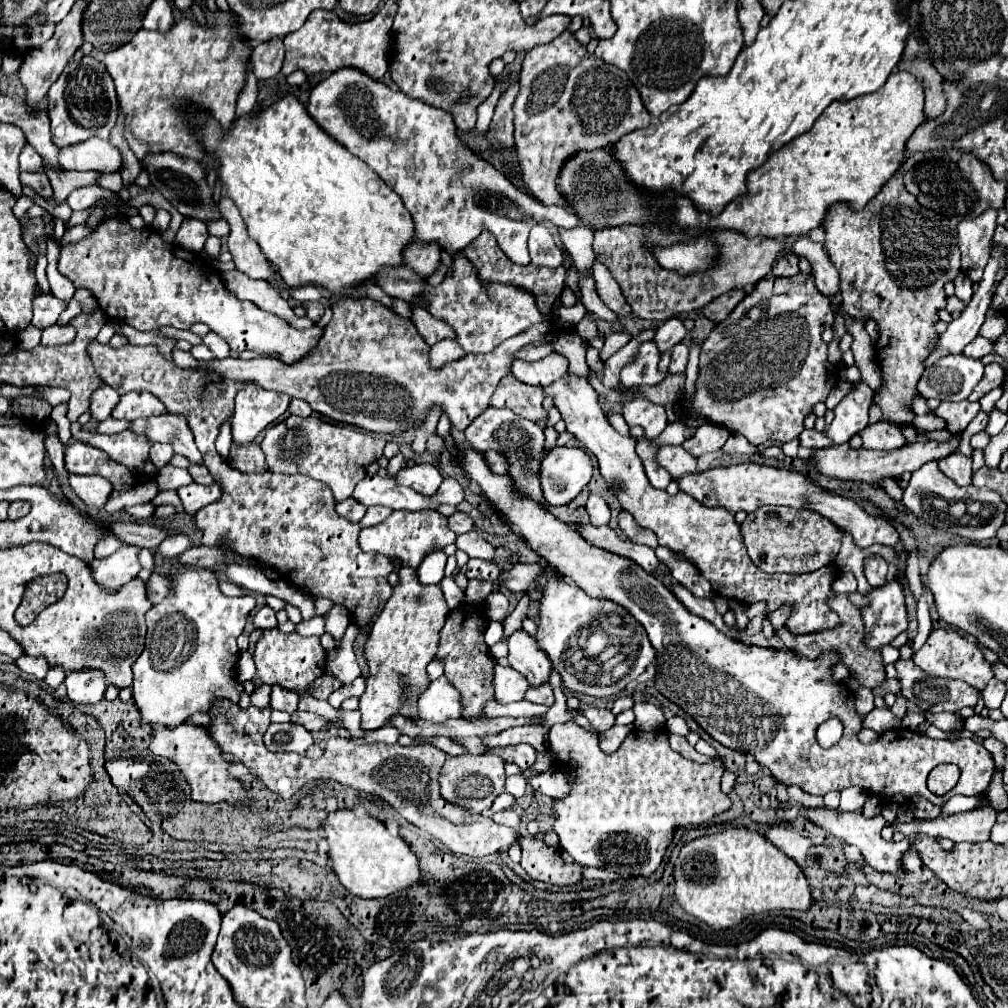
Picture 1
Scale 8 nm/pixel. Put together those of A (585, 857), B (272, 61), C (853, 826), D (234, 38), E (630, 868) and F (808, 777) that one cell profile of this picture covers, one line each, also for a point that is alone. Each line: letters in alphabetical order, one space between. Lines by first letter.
A E
B
C
D
F

